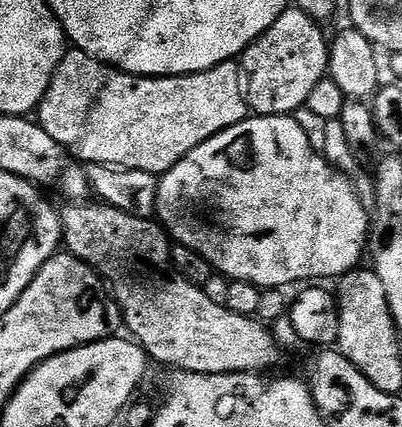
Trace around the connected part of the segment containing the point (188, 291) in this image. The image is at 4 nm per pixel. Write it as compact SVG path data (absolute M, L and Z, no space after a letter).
M71 202L66 205L67 209L62 209L61 223L63 226L62 243L65 245L66 251L72 256L76 256L79 260L84 260L87 265L94 268L100 277L113 289L113 299L119 305L122 323L128 328L130 335L134 337L140 348L147 353L152 361L155 360L159 364L168 364L171 370L181 372L196 372L197 374L237 374L238 372L257 372L266 373L279 360L279 352L281 353L281 345L275 339L272 329L267 328L263 324L258 324L258 319L250 316L242 316L241 314L233 314L224 304L217 302L209 302L209 298L203 293L202 287L198 284L191 284L185 278L181 278L178 272L171 266L170 255L172 245L169 243L169 237L162 227L154 219L142 220L141 218L133 218L133 214L125 214L116 208L110 208L109 205L102 202Z

